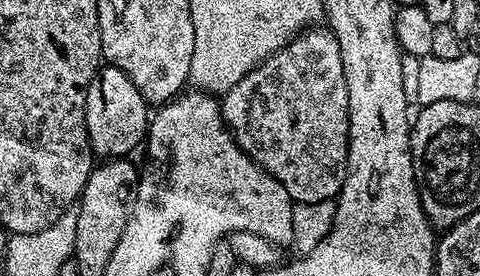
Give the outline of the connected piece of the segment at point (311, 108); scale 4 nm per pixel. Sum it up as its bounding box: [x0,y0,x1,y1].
[220,26,349,204]

